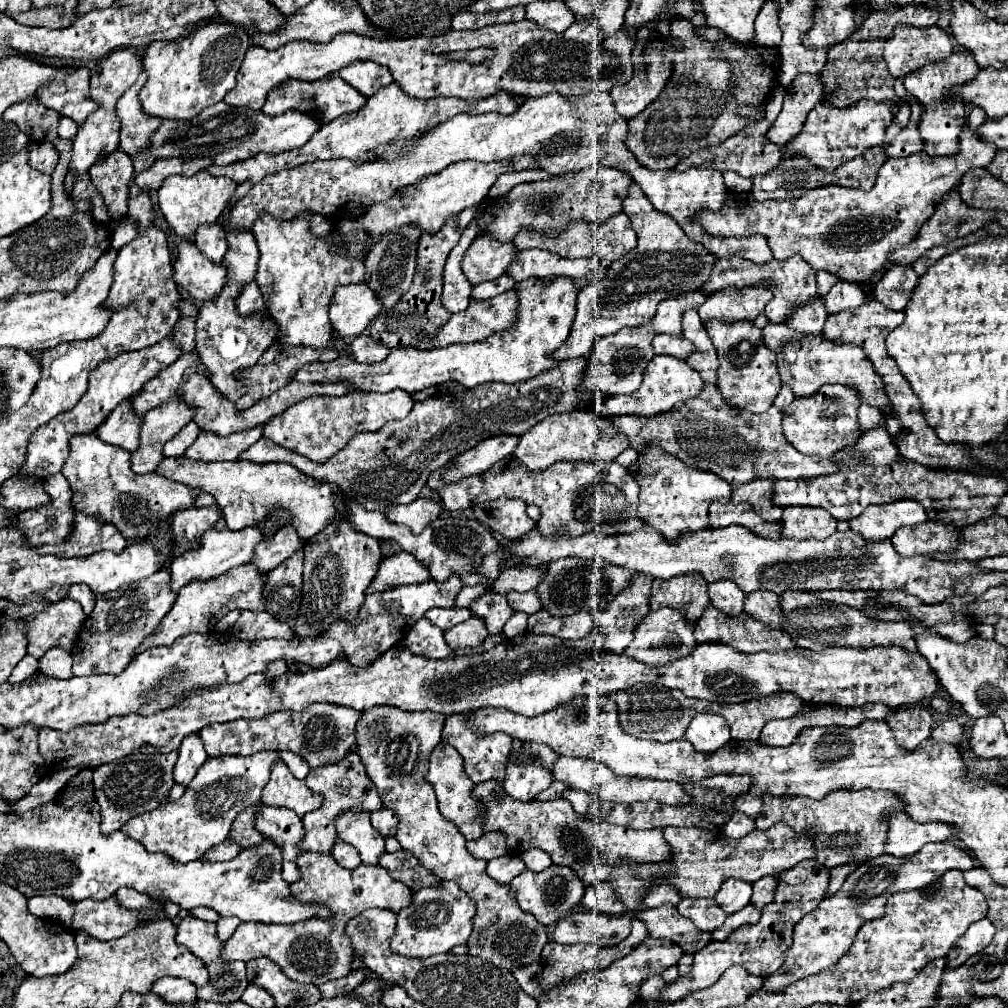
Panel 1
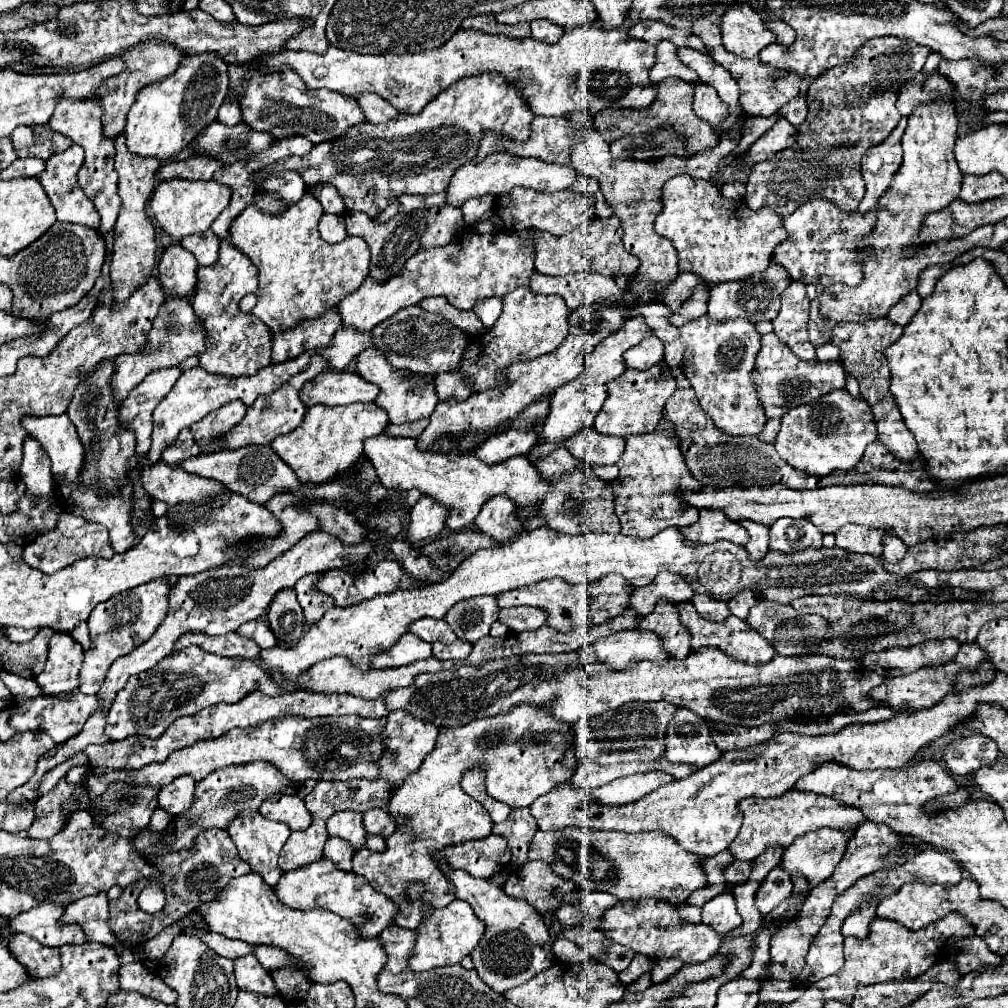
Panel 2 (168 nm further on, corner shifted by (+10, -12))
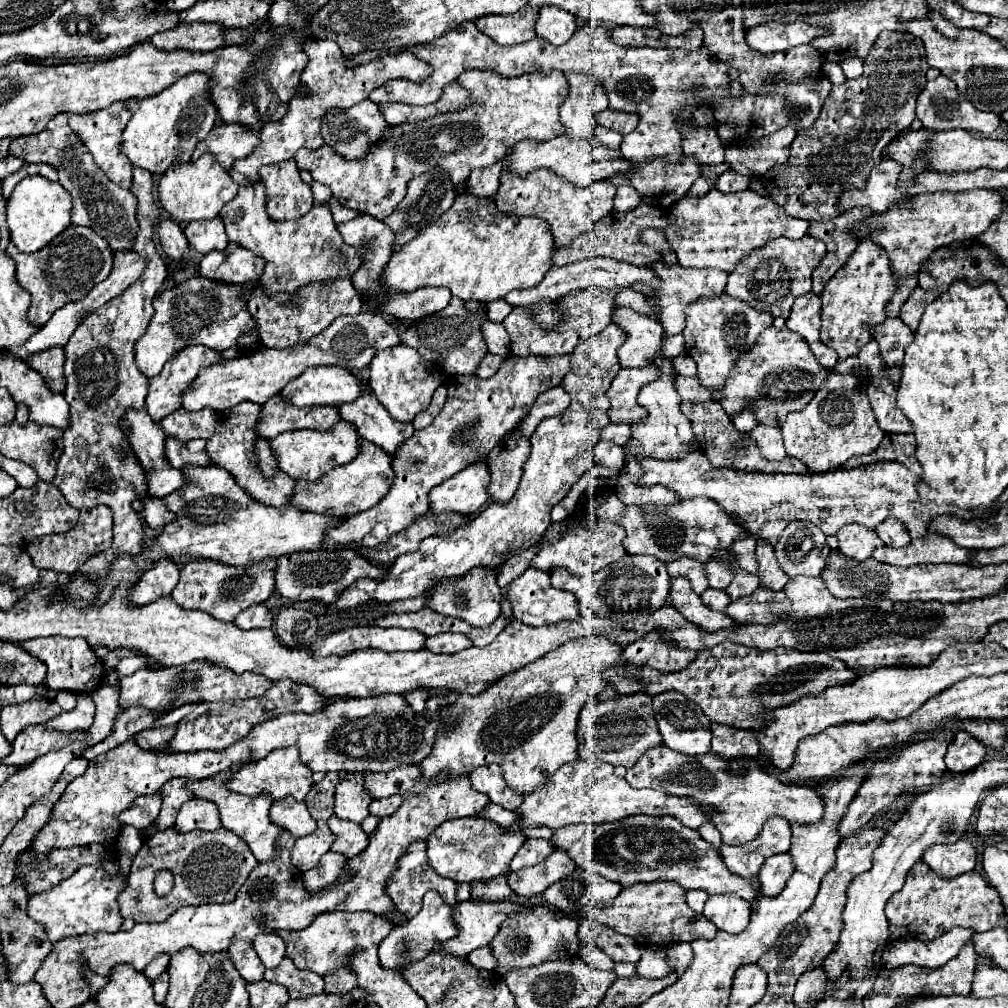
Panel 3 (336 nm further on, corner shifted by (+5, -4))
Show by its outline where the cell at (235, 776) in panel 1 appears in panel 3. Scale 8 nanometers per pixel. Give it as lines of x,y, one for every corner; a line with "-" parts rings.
282,748
282,750
276,750
276,752
268,754
260,762
252,762
248,766
242,766
226,782
226,786
234,792
240,792
240,794
246,794
246,796
268,794
268,796
272,796
272,800
282,800
288,794
294,796
296,800
304,800
304,796
308,794
312,784
314,784
312,782
312,772
308,770
308,766
300,764
296,748

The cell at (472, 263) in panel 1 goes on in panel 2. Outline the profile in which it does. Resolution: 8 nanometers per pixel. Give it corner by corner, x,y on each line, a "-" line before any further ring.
465,226
449,244
417,250
417,254
405,262
405,272
399,272
383,282
367,276
365,282
353,294
341,300
337,308
343,318
343,326
373,330
379,322
391,318
407,306
419,304
429,296
443,296
451,306
471,310
477,300
491,296
503,298
519,286
529,288
529,278
533,272
533,234
529,230
479,234
473,226

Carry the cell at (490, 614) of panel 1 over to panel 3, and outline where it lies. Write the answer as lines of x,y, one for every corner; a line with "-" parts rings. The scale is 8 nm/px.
472,568
464,578
460,578
454,584
444,584
438,590
432,590
428,608
436,610
438,614
444,616
454,616
464,622
470,622
476,628
486,628
490,626
498,616
500,616
500,586
496,584
496,572
490,568

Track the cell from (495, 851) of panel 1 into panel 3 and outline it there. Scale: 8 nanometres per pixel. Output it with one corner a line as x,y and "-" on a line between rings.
458,818
444,822
428,836
426,852
428,862
440,876
452,878
456,882
472,882
508,874
508,864
524,840
526,838
520,832
512,834
484,818

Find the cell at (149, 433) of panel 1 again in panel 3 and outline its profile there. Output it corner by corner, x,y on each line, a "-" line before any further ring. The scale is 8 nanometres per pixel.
362,310
354,316
340,316
324,332
292,348
284,348
284,350
264,348
258,350
256,354
252,352
248,356
222,360
218,364
206,366
194,378
186,394
182,394
182,408
188,412
196,412
204,408
212,408
220,412
244,400
264,404
270,396
278,394
288,382
298,378
310,366
342,366
346,370
366,368
376,352
396,346
398,342
400,340
394,326
382,314
372,314

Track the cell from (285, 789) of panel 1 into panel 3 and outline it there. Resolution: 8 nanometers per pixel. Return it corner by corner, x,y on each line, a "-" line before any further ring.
292,796
272,802
270,820
288,830
294,838
312,834
316,830
316,822
308,812
306,802
298,802

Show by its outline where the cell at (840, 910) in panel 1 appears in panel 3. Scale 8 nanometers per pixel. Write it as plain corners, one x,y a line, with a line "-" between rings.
960,840
954,844
930,846
922,860
942,878
954,878
970,872
976,866
976,856
976,848
970,842

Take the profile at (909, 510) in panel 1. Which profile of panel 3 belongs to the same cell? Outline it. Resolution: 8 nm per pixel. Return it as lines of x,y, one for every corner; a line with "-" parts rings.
848,524
838,530
838,542
840,552
844,556
850,556
854,560
866,560
872,556
872,552
878,546
884,546
884,542
878,538
874,530
868,530
860,524

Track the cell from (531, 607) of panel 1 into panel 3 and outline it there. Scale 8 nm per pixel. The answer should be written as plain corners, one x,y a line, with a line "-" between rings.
528,568
522,576
512,580
506,586
506,598
514,610
514,618
526,626
544,626
544,624
552,624
552,622
560,622
560,620
574,620
580,616
574,594
552,588
550,574
540,572
536,568

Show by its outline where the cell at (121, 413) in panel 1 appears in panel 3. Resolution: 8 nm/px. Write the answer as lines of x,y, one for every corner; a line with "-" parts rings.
186,346
184,350
180,350
172,360
168,360
164,364
164,370
158,376
148,378
148,396
146,396
146,410
152,416
152,420
156,424
160,424
160,420
168,414
172,414
174,410
178,410
180,406
180,394
190,386
190,382
196,378
198,370
202,366
210,366
214,362
220,362
220,354
212,348
206,346

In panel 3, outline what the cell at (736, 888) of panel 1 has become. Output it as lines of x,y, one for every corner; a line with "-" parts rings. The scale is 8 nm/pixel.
722,894
722,896
708,896
702,914
710,922
714,922
718,930
738,934
748,926
752,908
736,894

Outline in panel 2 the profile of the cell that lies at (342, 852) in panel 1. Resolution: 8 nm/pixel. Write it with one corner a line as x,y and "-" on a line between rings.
331,836
327,840
327,844
325,844
325,856
329,860
333,860
339,866
339,870
345,870
345,872
351,870
353,854
355,854
355,848
347,840
343,840
343,838

